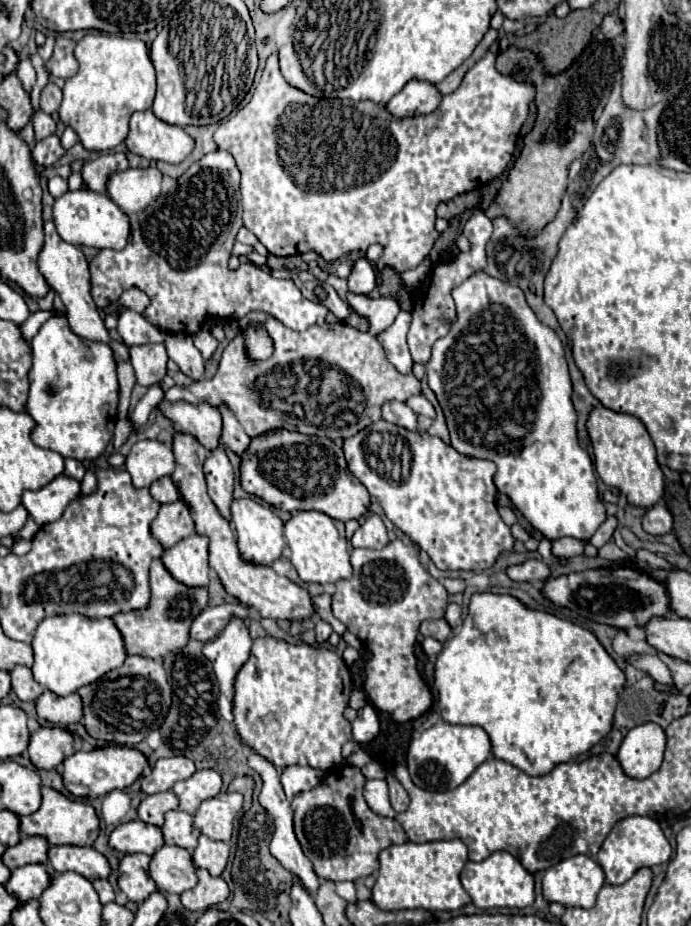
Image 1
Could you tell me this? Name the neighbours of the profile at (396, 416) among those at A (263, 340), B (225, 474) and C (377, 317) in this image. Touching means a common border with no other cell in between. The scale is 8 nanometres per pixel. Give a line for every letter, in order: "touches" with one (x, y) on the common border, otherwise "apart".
A: apart
B: apart
C: touches (387, 401)

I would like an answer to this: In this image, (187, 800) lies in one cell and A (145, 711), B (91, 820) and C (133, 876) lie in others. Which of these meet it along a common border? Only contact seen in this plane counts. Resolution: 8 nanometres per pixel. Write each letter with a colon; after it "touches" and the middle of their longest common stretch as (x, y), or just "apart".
A: apart
B: apart
C: apart

